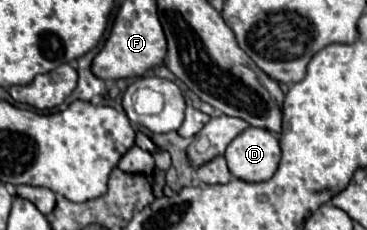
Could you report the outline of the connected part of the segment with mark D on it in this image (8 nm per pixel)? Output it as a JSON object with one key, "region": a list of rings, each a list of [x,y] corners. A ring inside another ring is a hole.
{"region":[[[247,127],[225,149],[229,171],[245,181],[267,181],[277,171],[281,149],[275,133]]]}

